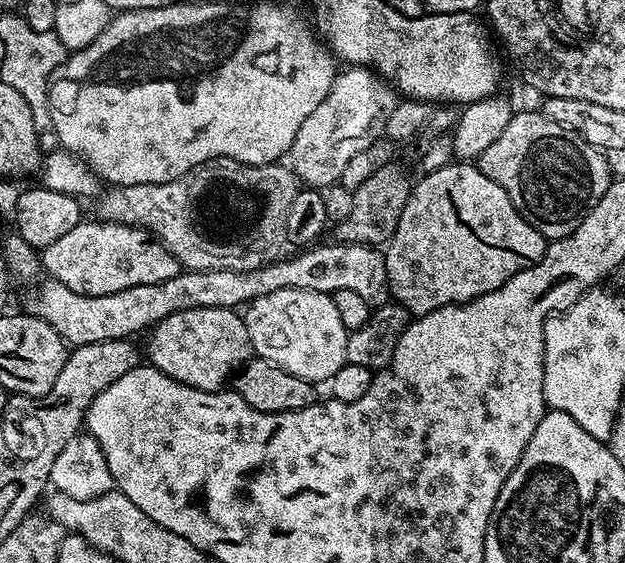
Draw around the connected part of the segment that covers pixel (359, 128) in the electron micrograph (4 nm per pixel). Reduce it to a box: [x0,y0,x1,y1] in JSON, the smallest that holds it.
[289,66,397,190]

